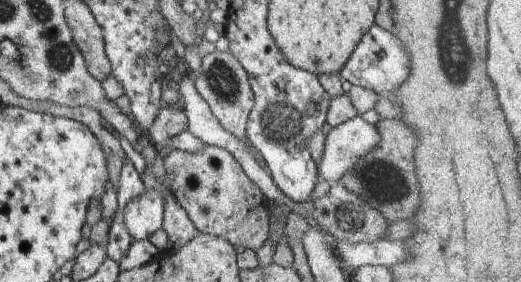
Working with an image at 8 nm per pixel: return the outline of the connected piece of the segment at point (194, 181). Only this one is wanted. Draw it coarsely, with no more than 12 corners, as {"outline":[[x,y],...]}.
{"outline":[[173,149],[174,199],[199,232],[258,249],[269,201],[229,151]]}

